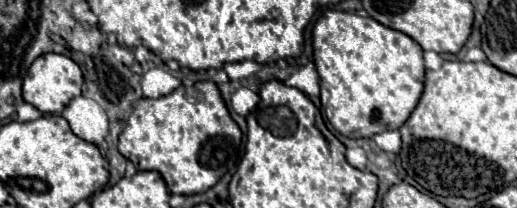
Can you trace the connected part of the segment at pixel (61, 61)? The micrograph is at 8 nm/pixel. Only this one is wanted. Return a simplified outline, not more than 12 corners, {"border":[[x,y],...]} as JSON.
{"border":[[42,54],[24,78],[24,100],[60,114],[80,96],[82,70]]}

